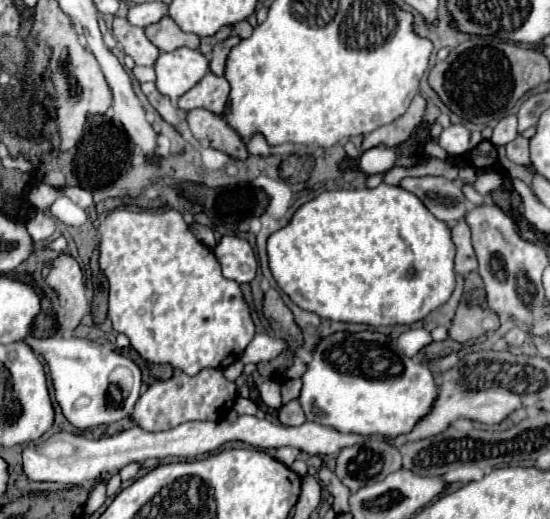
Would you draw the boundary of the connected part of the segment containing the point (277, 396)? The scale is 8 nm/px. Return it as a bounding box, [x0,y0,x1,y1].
[259,380,282,410]

